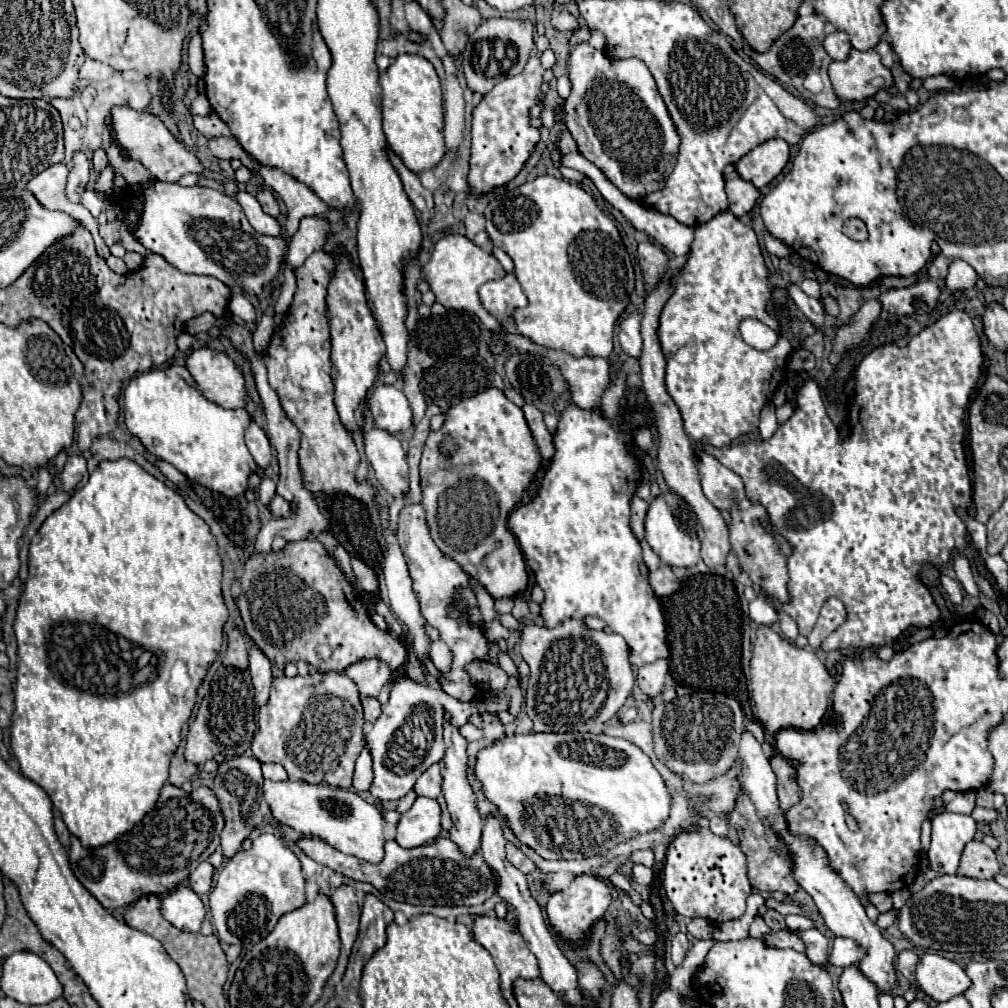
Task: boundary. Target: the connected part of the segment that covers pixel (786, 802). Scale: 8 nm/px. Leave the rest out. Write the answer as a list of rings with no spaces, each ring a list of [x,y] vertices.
[[[773,752],[773,756],[771,756],[771,768],[777,776],[779,808],[783,814],[787,814],[787,810],[793,808],[795,804],[799,804],[799,800],[801,800],[799,784],[797,784],[797,770],[787,758],[783,758],[777,752]]]

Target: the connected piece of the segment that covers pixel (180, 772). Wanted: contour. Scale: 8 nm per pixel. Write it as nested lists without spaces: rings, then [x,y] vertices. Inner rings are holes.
[[[183,760],[180,764],[170,767],[169,780],[173,785],[181,787],[186,780],[197,773],[197,770],[195,764]]]

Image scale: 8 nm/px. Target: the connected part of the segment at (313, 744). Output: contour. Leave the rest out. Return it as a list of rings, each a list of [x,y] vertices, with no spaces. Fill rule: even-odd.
[[[309,672],[307,676],[279,676],[273,680],[269,704],[261,706],[257,710],[257,732],[253,736],[253,756],[265,764],[265,762],[277,762],[281,764],[289,778],[305,780],[311,784],[329,784],[337,788],[349,788],[353,778],[353,764],[357,760],[357,754],[363,748],[363,710],[357,686],[353,680],[349,680],[341,672]],[[313,698],[323,698],[323,704],[311,704]]]

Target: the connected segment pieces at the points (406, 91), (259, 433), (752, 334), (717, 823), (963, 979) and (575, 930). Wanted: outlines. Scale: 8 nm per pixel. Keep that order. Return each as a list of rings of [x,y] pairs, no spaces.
[[[403,54],[397,56],[389,68],[379,76],[383,88],[383,130],[389,148],[401,158],[401,162],[415,174],[435,168],[443,154],[443,100],[441,86],[435,68],[421,56]]]
[[[255,422],[249,424],[249,428],[245,430],[245,444],[251,450],[253,460],[261,466],[267,468],[269,460],[271,460],[271,446],[269,446],[269,438],[265,436],[263,428],[259,428]]]
[[[747,322],[743,326],[743,338],[749,346],[757,350],[767,350],[773,346],[773,334],[769,334],[767,326],[761,322]]]
[[[713,818],[713,820],[709,822],[709,830],[711,830],[713,834],[719,834],[719,836],[731,836],[729,824],[727,824],[727,820],[723,820],[723,818]]]
[[[923,954],[919,958],[915,980],[919,990],[937,1002],[947,1002],[971,986],[971,980],[959,964],[937,954]]]
[[[583,874],[571,880],[571,884],[565,890],[553,892],[547,902],[547,916],[551,926],[559,932],[561,938],[569,938],[573,942],[581,942],[587,934],[591,924],[605,914],[605,910],[611,904],[611,888],[605,878],[599,874]]]

